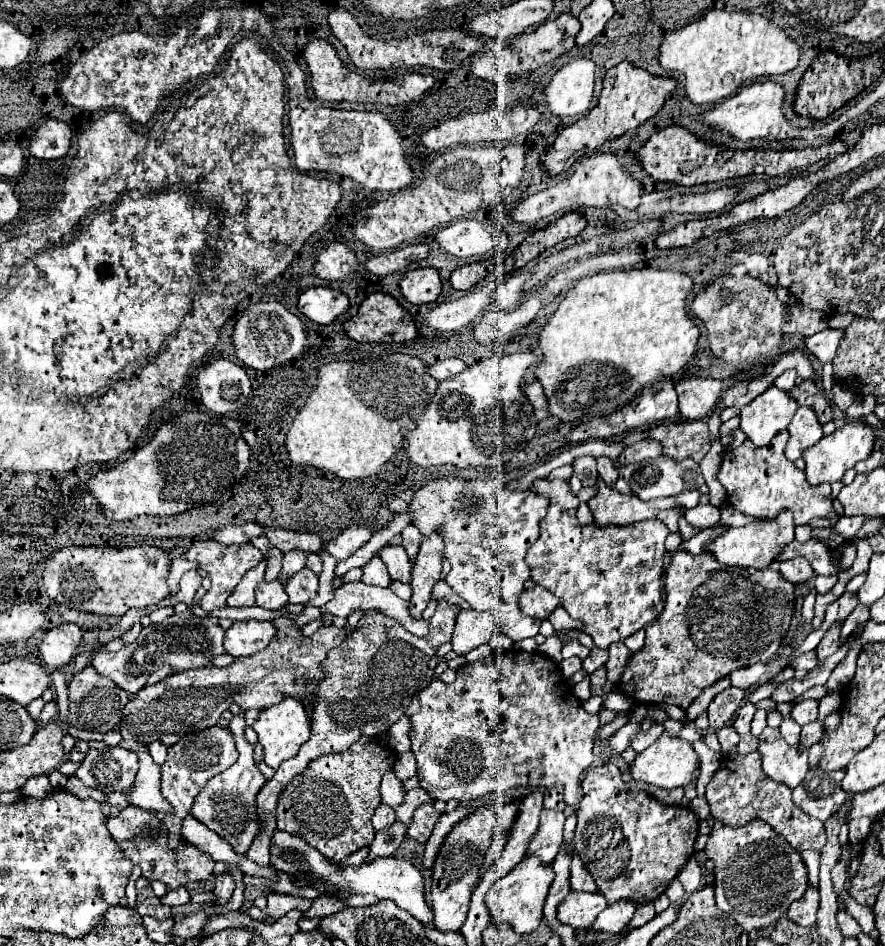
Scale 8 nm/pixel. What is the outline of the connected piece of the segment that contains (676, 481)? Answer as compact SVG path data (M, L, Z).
M661 455L657 461L645 461L645 463L641 463L641 465L633 465L633 463L631 463L631 465L621 465L617 471L619 471L619 477L621 477L621 479L627 477L631 489L633 489L635 495L637 495L639 499L643 499L643 501L655 499L655 497L677 495L677 493L681 493L681 491L685 491L685 489L697 489L697 491L703 493L703 495L709 493L709 489L707 489L707 485L705 485L705 479L703 479L703 475L701 475L701 469L699 469L699 465L697 465L693 459L675 461L675 459L667 457L667 455Z

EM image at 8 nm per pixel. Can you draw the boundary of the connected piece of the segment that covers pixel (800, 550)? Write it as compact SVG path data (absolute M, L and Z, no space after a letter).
M809 539L807 543L799 543L799 541L789 543L775 561L787 561L795 557L805 557L817 575L835 573L835 561L831 559L831 549L825 543L817 543L817 539Z

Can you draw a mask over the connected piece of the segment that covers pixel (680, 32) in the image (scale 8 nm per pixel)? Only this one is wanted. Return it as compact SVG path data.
M709 11L701 19L671 31L659 45L659 65L685 75L685 91L691 103L707 105L727 99L739 87L757 77L783 75L797 67L799 47L783 29L763 15Z

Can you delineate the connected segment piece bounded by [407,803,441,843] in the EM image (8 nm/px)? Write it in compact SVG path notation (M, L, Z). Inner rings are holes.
M427 803L427 805L419 807L419 809L415 811L413 819L411 819L411 827L409 827L407 835L413 837L413 839L419 841L419 843L425 843L425 841L431 837L433 825L437 823L439 817L441 817L441 813L435 811L433 803Z

